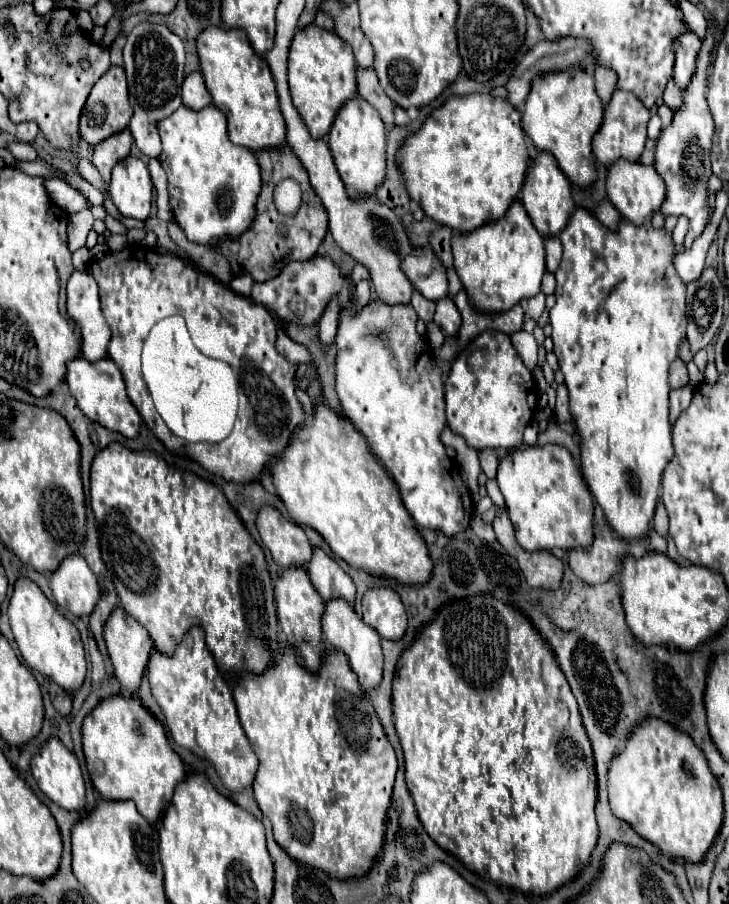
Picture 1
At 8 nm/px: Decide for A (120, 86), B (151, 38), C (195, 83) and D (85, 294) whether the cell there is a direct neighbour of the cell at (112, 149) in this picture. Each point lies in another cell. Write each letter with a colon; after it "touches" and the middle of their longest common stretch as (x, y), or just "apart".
A: touches (111, 135)
B: touches (131, 134)
C: apart
D: apart

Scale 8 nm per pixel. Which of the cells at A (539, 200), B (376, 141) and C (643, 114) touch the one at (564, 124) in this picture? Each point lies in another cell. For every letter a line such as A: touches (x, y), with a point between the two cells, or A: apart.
A: touches (557, 164)
B: apart
C: touches (595, 133)

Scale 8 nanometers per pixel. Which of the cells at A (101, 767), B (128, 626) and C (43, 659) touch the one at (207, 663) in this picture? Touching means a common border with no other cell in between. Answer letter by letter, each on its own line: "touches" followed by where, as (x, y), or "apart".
A: touches (168, 734)
B: touches (148, 660)
C: apart

